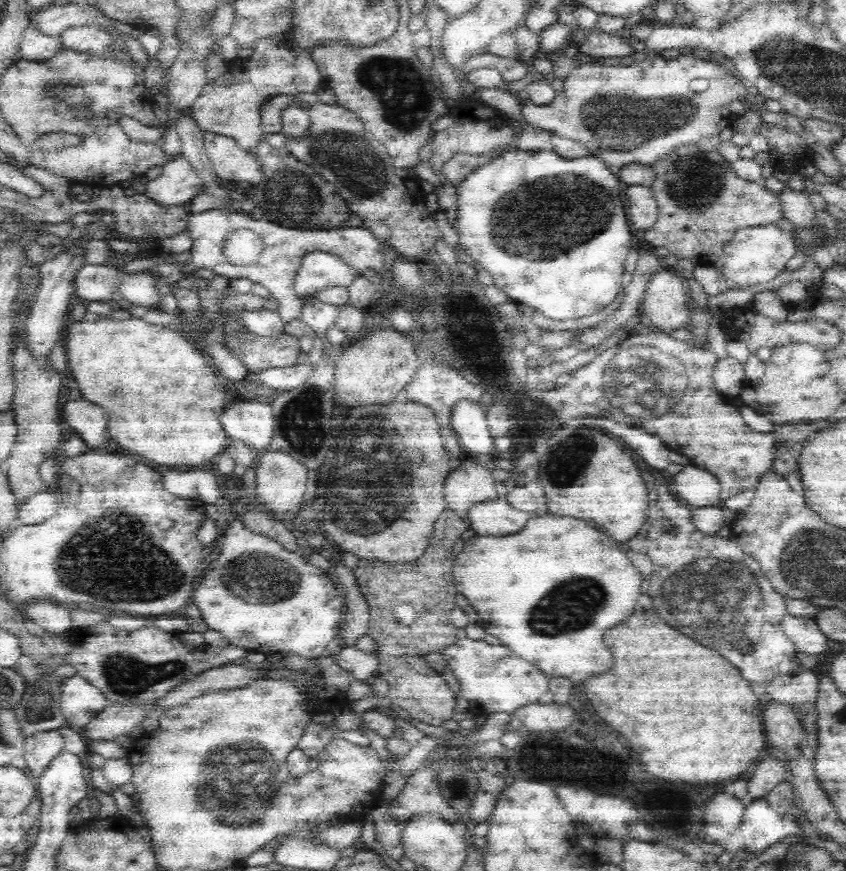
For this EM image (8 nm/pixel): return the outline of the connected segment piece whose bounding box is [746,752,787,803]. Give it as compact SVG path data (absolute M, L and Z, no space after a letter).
M768 752L768 755L759 762L756 771L746 777L748 783L746 803L765 798L777 784L787 780L786 774L786 763L774 758Z

